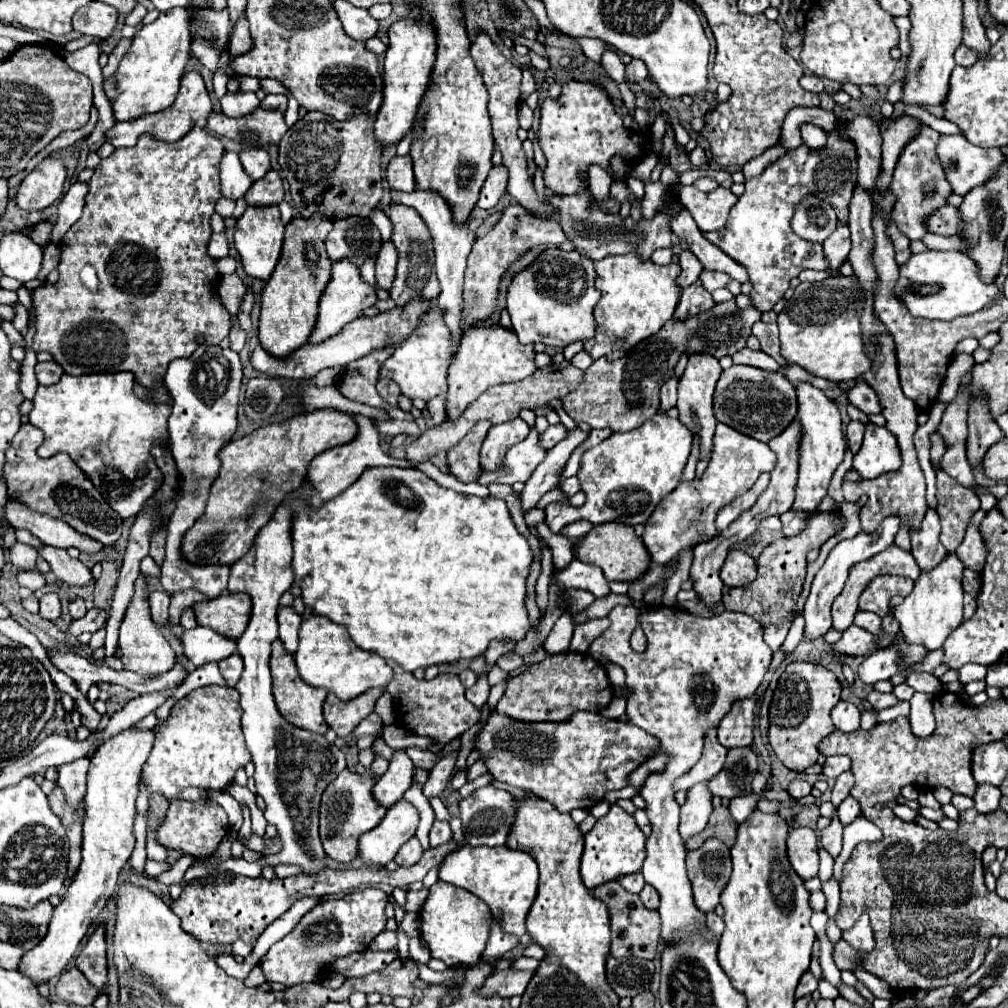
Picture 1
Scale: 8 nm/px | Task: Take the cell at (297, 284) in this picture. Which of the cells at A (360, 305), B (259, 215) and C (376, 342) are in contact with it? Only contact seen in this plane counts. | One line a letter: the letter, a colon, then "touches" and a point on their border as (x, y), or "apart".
A: touches (319, 302)
B: touches (279, 254)
C: touches (282, 357)

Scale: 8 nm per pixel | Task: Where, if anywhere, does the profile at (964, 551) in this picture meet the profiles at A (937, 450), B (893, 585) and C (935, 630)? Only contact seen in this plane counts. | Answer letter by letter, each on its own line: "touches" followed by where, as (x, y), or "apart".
A: apart
B: apart
C: touches (960, 558)

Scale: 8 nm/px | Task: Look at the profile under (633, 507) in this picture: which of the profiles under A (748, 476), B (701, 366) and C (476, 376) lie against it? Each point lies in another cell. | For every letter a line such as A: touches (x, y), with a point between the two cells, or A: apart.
A: touches (662, 499)
B: touches (685, 425)
C: apart

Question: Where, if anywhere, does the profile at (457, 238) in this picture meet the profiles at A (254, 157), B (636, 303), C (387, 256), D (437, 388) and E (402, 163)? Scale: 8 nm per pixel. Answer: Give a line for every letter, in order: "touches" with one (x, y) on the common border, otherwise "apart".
A: apart
B: apart
C: apart
D: touches (445, 325)
E: touches (402, 191)

